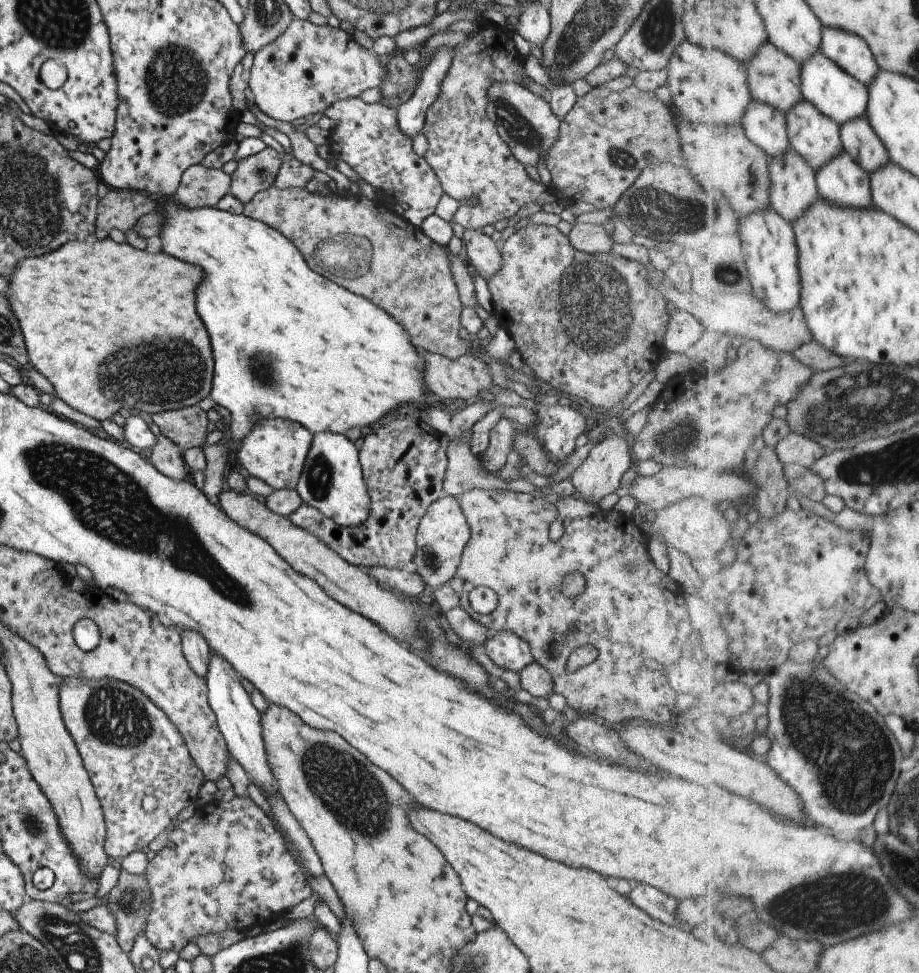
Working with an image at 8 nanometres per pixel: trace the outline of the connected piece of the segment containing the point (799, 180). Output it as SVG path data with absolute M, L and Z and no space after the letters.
M791 148L783 156L771 158L769 180L771 180L771 186L769 186L769 192L771 193L769 196L770 206L781 216L784 216L785 220L792 222L799 220L813 204L817 203L819 198L822 198L817 184L816 170L801 154Z

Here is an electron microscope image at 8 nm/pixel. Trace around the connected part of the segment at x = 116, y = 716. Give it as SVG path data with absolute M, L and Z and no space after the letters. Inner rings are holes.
M67 677L58 681L61 720L76 744L101 804L105 854L119 860L147 846L171 826L171 820L183 808L197 807L197 792L205 776L191 760L175 725L140 690L113 679ZM147 795L153 796L157 803L151 814L141 806Z

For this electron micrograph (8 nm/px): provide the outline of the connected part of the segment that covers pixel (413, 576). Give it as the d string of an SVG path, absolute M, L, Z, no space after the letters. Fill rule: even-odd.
M379 566L377 568L366 568L365 571L382 586L398 592L408 599L417 597L425 588L425 582L415 571L387 570L387 568L379 568Z

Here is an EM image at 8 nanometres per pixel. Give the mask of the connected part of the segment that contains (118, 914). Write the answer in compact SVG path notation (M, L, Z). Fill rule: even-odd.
M119 870L119 878L115 886L105 895L105 906L115 918L115 940L123 952L128 953L139 934L145 932L145 918L149 914L149 886L143 874L131 874L127 870Z

